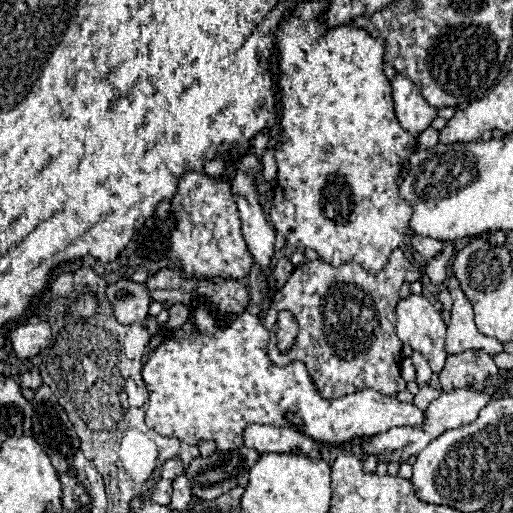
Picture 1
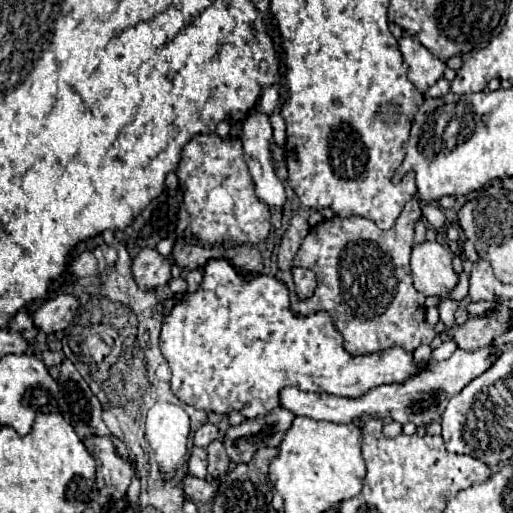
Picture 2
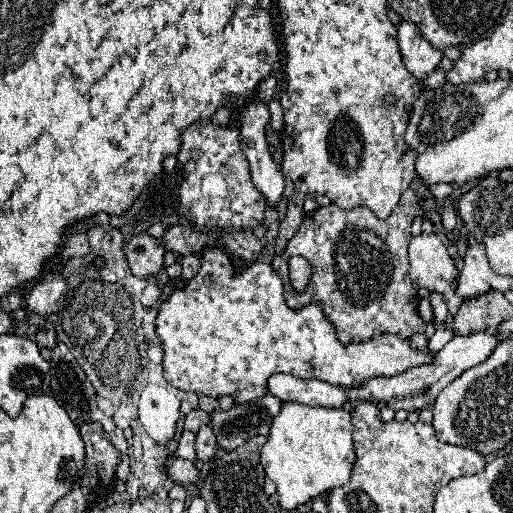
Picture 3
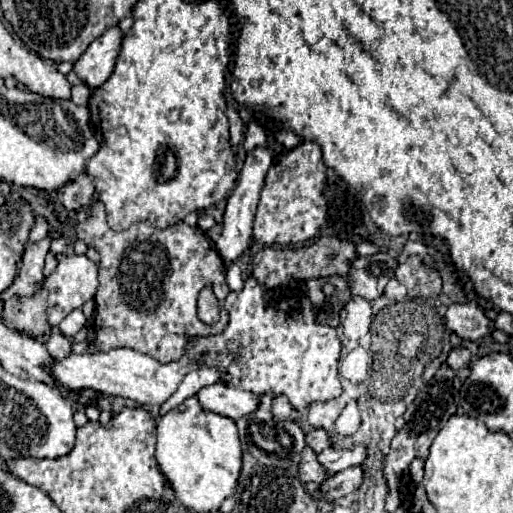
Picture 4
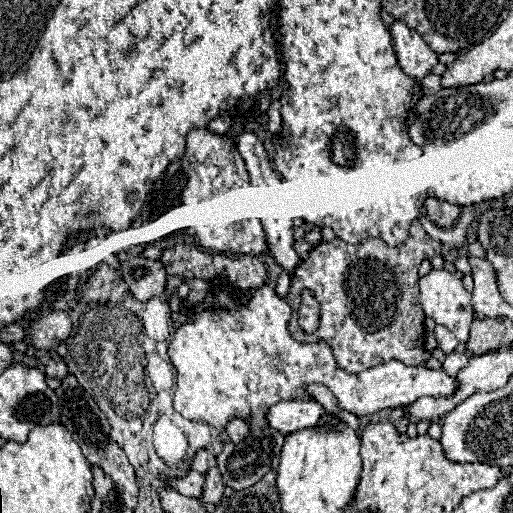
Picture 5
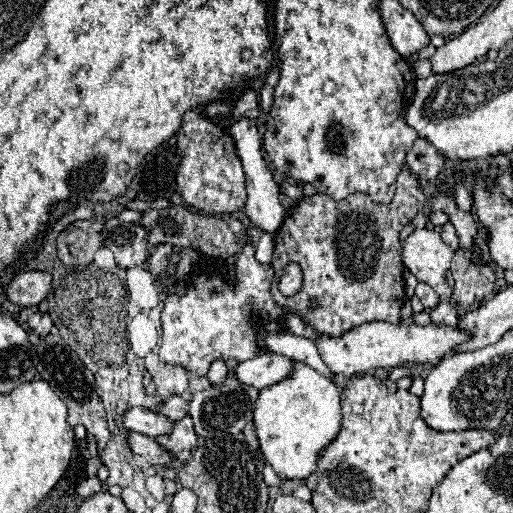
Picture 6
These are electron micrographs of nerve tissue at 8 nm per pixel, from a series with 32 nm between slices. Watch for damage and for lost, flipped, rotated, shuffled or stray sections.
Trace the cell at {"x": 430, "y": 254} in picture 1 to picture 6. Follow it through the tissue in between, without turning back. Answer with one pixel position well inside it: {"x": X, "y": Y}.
{"x": 426, "y": 163}

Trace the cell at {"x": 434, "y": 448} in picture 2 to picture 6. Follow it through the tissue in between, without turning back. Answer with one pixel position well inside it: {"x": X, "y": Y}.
{"x": 381, "y": 470}

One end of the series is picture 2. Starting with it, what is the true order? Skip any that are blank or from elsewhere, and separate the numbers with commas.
2, 3, 1, 5, 4, 6

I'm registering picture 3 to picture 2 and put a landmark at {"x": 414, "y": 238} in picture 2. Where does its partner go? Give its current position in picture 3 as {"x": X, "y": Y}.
{"x": 410, "y": 227}

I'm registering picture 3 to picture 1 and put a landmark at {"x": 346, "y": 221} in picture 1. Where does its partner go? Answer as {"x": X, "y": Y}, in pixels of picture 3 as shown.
{"x": 355, "y": 166}

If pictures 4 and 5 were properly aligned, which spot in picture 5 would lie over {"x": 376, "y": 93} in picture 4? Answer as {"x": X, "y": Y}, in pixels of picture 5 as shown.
{"x": 133, "y": 81}

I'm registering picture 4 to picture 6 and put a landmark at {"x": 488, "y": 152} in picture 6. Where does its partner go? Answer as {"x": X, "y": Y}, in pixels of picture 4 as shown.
{"x": 13, "y": 179}

